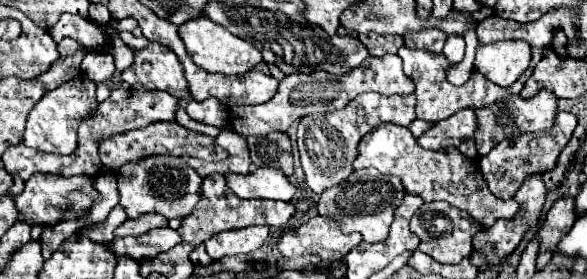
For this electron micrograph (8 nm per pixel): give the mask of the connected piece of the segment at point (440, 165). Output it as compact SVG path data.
M383 123L363 137L359 143L359 157L355 159L355 169L363 167L375 167L381 173L397 175L403 181L407 193L421 195L423 201L443 199L453 207L465 209L481 227L491 227L497 219L511 219L519 211L519 203L513 198L506 201L497 199L489 191L475 161L469 163L459 151L455 151L455 147L427 151L419 147L411 131L401 125Z

